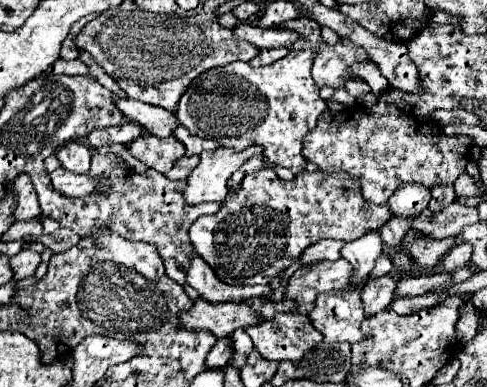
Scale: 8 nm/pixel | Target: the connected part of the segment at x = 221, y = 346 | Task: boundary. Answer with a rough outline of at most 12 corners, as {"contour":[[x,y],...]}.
{"contour":[[231,337],[217,339],[205,359],[209,369],[225,367]]}

